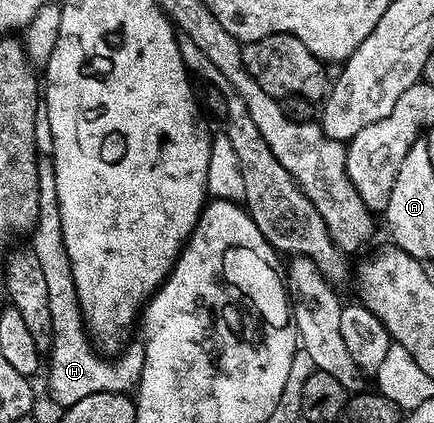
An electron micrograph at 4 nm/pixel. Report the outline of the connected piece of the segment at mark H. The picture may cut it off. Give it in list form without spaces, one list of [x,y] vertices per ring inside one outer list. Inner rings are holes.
[[[44,157],[39,160],[38,177],[39,207],[36,225],[30,235],[30,247],[34,255],[38,255],[38,263],[42,263],[42,275],[46,275],[46,291],[50,295],[52,343],[46,357],[48,393],[60,407],[69,407],[90,395],[128,393],[135,390],[140,379],[141,350],[129,348],[121,352],[115,360],[105,359],[94,348],[88,336],[80,310],[78,291],[74,287],[70,255],[66,255],[66,239],[62,235],[62,211],[58,207],[57,177],[51,158]]]

